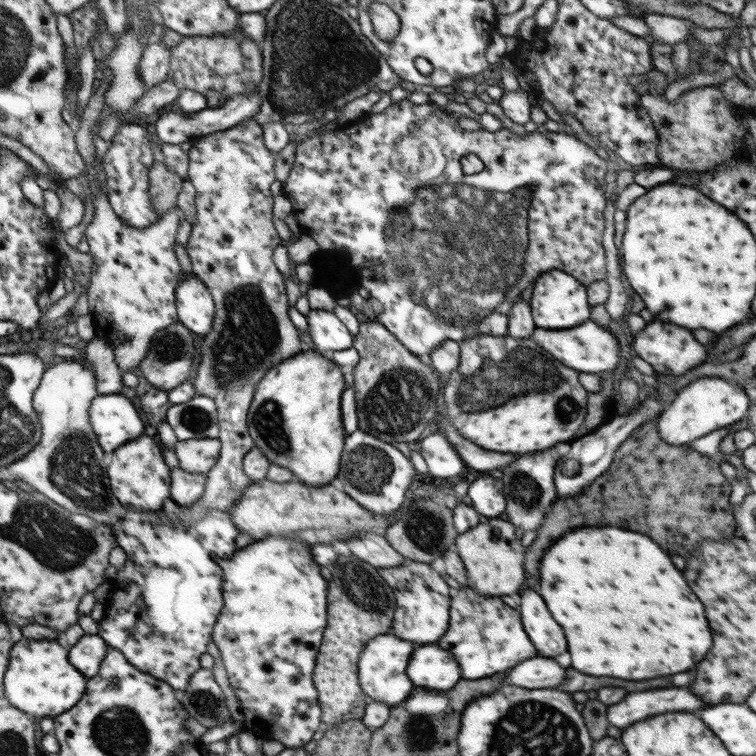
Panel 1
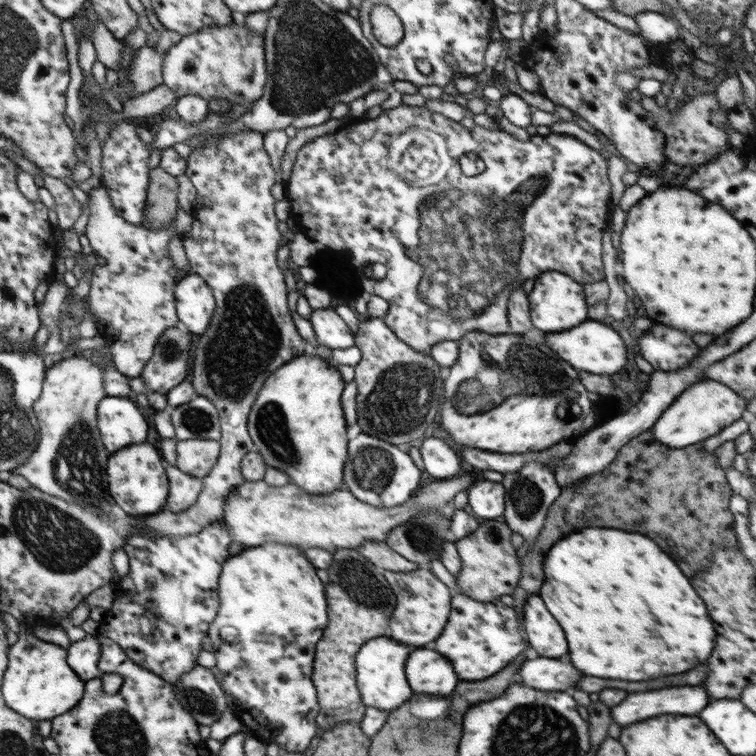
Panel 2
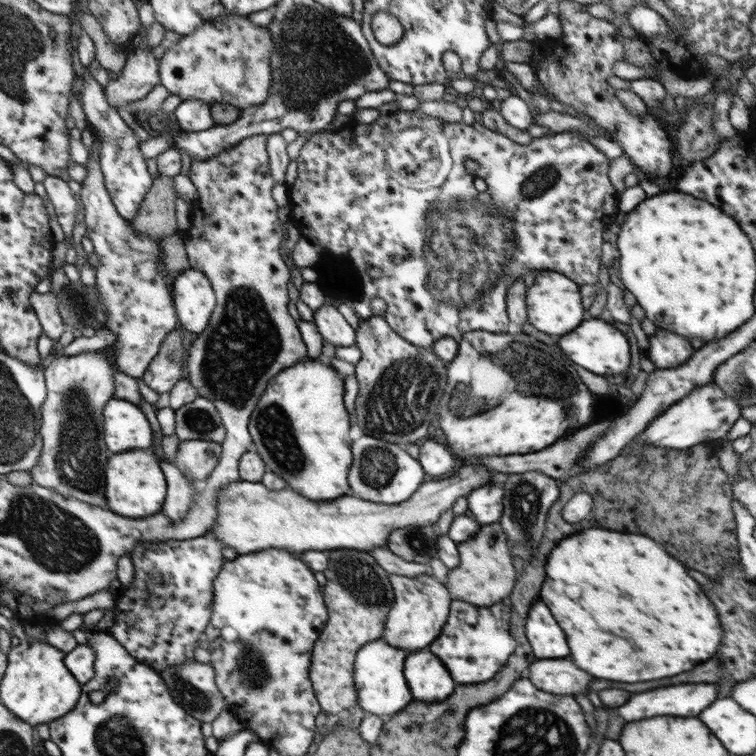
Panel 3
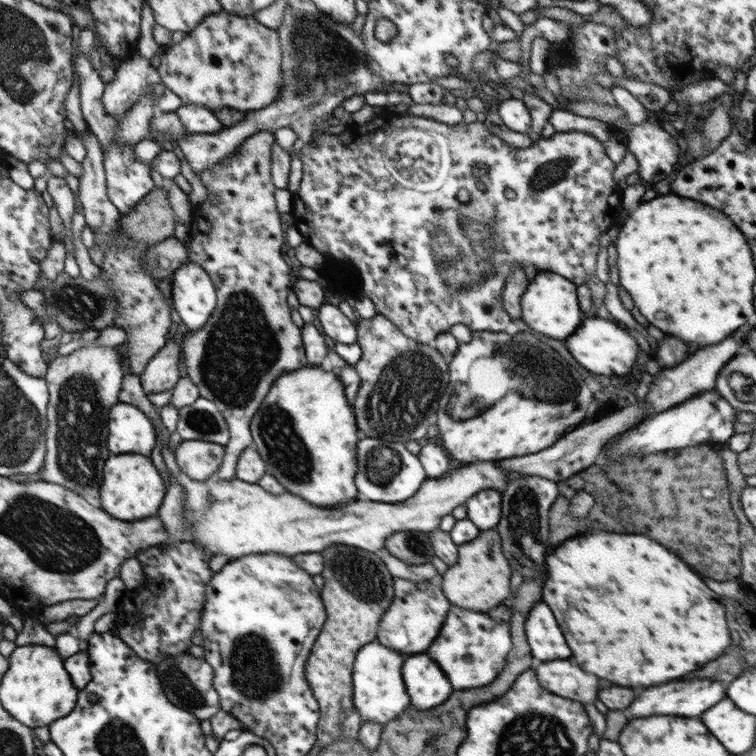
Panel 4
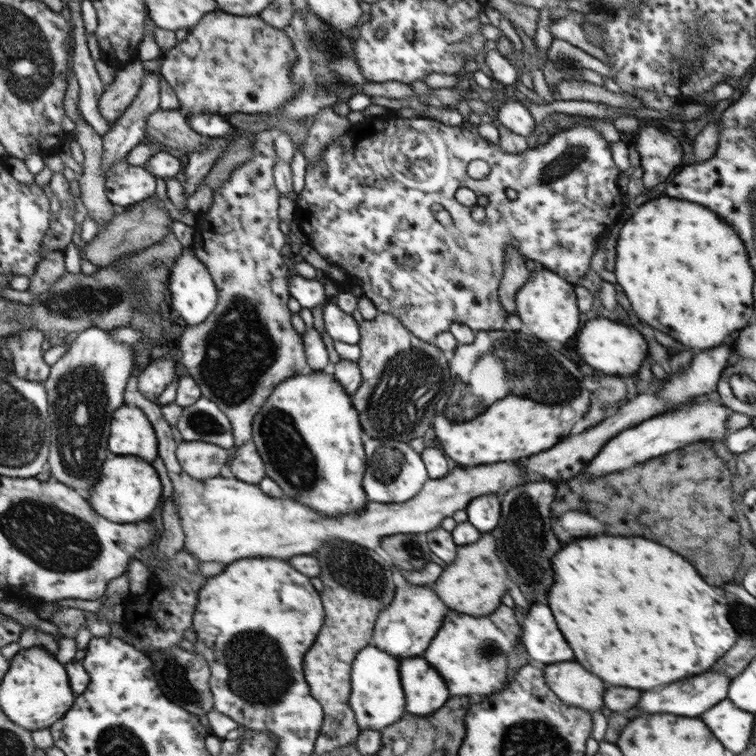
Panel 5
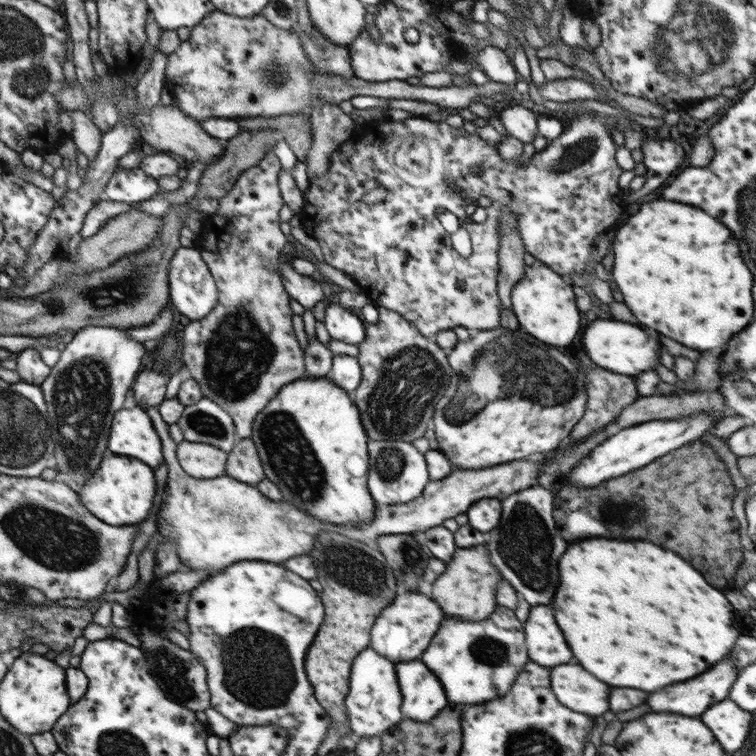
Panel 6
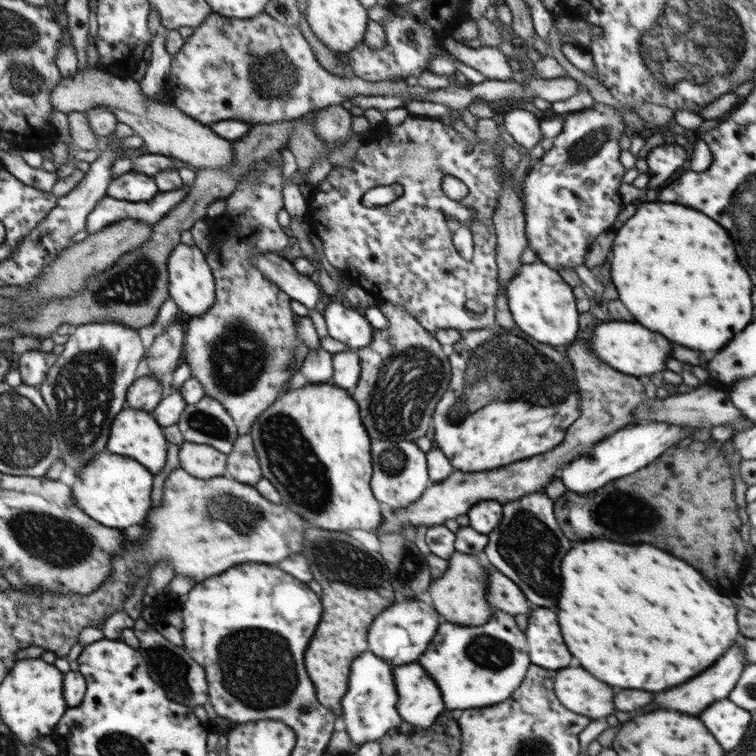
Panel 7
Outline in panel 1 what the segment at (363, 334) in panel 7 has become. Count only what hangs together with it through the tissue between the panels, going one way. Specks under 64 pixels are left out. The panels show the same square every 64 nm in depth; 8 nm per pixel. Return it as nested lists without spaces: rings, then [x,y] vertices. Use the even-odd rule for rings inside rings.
[[[310,309],[306,315],[308,334],[318,350],[346,350],[352,347],[352,334],[346,325],[334,314],[320,309]]]

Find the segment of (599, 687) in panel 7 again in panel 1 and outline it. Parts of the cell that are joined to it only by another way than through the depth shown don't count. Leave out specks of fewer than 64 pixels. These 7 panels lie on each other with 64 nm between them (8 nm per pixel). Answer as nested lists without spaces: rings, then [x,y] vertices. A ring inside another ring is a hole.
[[[530,658],[518,664],[508,672],[504,678],[506,685],[520,686],[528,690],[558,688],[558,684],[564,680],[564,668],[560,668],[550,658]]]

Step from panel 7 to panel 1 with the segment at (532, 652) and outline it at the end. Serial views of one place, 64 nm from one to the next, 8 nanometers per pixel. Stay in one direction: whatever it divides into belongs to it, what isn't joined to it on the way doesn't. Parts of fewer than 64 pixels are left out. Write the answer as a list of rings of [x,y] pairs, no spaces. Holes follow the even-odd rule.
[[[521,589],[518,593],[518,610],[524,630],[532,644],[544,656],[556,656],[566,652],[564,630],[550,616],[546,602],[534,590]]]

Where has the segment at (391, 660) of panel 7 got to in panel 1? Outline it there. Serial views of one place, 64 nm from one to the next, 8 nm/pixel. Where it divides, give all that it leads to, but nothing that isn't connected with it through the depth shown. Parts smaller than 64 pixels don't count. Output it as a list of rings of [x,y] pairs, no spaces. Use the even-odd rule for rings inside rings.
[[[406,559],[396,567],[378,567],[381,578],[392,588],[397,606],[391,628],[392,634],[401,640],[419,645],[436,642],[447,632],[453,591],[430,563]]]

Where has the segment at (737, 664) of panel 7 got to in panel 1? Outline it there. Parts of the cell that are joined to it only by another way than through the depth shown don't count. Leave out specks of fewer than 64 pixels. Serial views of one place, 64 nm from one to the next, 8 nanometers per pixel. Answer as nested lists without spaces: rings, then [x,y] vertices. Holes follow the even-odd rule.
[[[664,688],[628,694],[622,702],[608,706],[608,722],[618,728],[626,728],[648,716],[664,714],[670,710],[696,710],[700,708],[698,696],[686,688]]]

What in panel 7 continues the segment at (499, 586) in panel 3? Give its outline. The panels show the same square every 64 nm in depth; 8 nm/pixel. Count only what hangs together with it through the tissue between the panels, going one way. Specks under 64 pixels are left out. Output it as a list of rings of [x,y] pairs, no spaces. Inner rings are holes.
[[[454,551],[448,559],[444,575],[432,580],[429,588],[432,602],[442,620],[460,625],[483,625],[491,618],[491,604],[487,600],[489,574],[484,569],[483,556]]]

